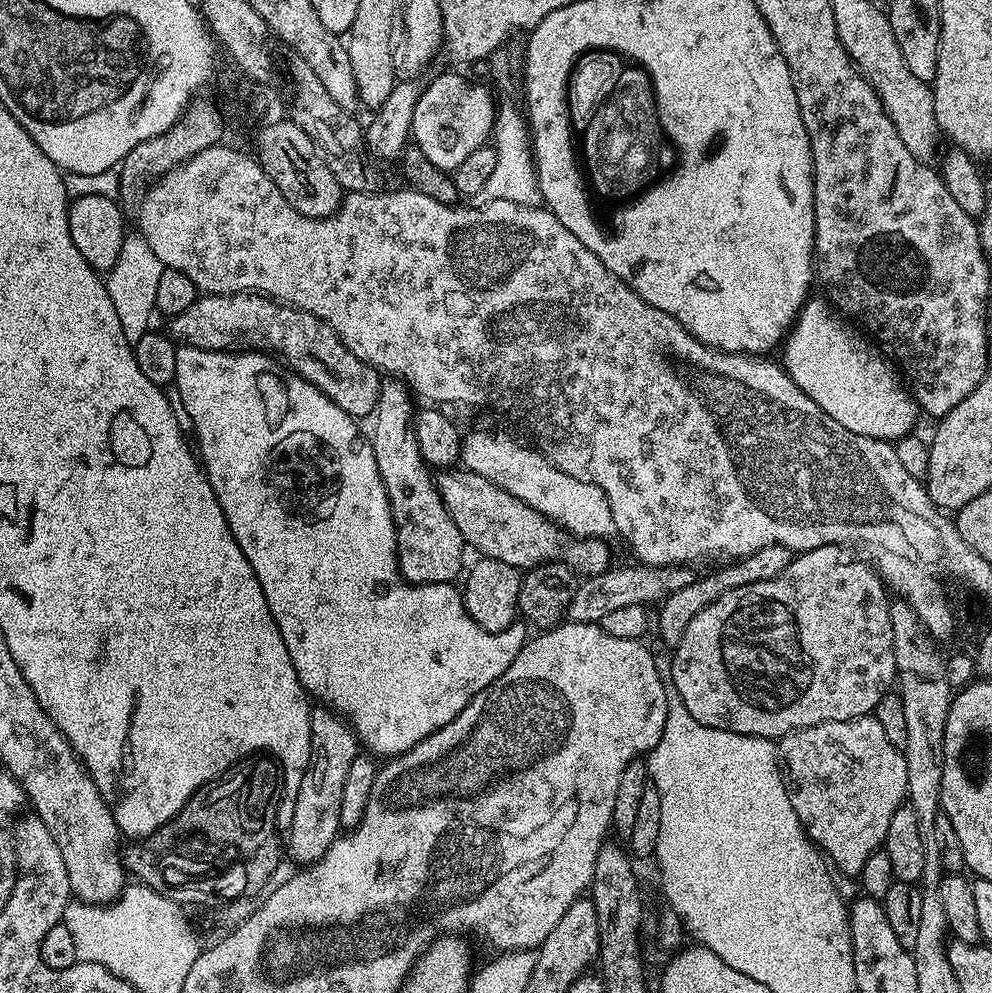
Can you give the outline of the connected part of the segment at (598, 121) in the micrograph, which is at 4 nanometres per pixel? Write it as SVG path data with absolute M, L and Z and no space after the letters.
M592 44L592 48L584 48L584 52L576 52L576 60L572 60L572 68L568 68L568 80L574 78L578 64L592 54L610 54L618 60L622 78L618 88L604 98L588 124L580 130L574 130L568 120L568 148L572 148L572 168L576 168L576 176L580 176L580 192L584 192L584 208L588 208L588 220L596 224L596 232L600 236L616 236L620 232L620 216L628 212L628 208L636 208L644 196L652 196L656 188L664 188L668 180L676 180L676 176L684 176L684 148L676 144L672 132L668 132L668 124L664 124L664 112L660 112L660 92L656 92L656 76L652 76L652 68L640 60L640 56L632 56L632 52L624 52L624 48L608 48L608 44Z

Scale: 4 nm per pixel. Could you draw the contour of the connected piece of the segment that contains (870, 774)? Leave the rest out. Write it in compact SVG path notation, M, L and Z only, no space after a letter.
M869 714L849 720L822 722L818 726L789 732L779 741L778 755L794 814L798 814L808 837L837 873L840 871L852 878L859 877L862 866L866 866L866 858L881 851L886 830L890 830L890 818L894 818L894 810L905 803L908 795L903 751L892 745L875 715Z

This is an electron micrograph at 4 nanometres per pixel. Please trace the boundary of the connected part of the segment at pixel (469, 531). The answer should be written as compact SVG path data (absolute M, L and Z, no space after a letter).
M457 466L437 471L434 479L438 494L454 526L458 526L465 545L469 549L477 548L481 557L498 559L519 570L561 560L584 578L602 574L609 569L609 545L605 541L568 538L560 552L561 528L538 514L538 510L526 506L526 502L506 494L506 490L494 486L494 482L482 478L482 474L474 474L463 466Z

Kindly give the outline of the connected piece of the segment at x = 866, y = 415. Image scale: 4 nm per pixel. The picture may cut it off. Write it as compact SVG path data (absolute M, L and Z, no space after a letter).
M823 295L815 296L804 301L800 315L783 341L784 371L796 383L798 390L806 393L823 412L830 414L834 422L846 426L846 430L862 434L866 438L889 442L896 442L909 435L915 429L912 427L916 424L916 416L918 417L918 405L905 381L898 375L897 369L885 359L881 349L874 346L873 341L863 331L853 327Z

